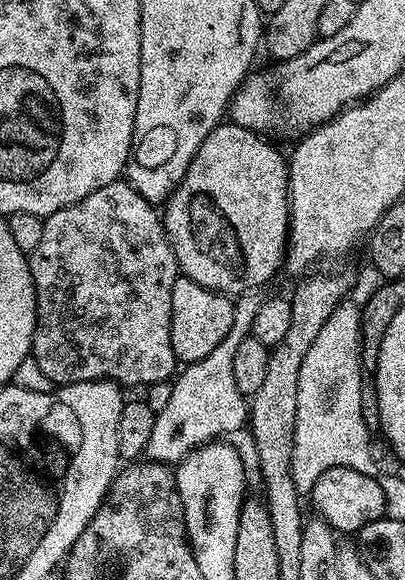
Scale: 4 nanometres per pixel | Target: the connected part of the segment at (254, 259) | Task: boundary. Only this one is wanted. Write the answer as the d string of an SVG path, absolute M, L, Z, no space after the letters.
M228 121L218 123L216 129L203 141L203 145L199 145L191 165L187 165L187 173L183 173L179 185L169 194L169 198L163 204L165 232L169 238L171 249L177 258L180 274L207 289L220 291L222 295L230 297L240 297L246 293L256 292L261 289L257 287L271 282L273 274L277 270L280 272L283 267L285 245L289 238L289 165L286 156L284 154L281 156L265 139L268 138L262 137L258 132L243 129L234 123Z

